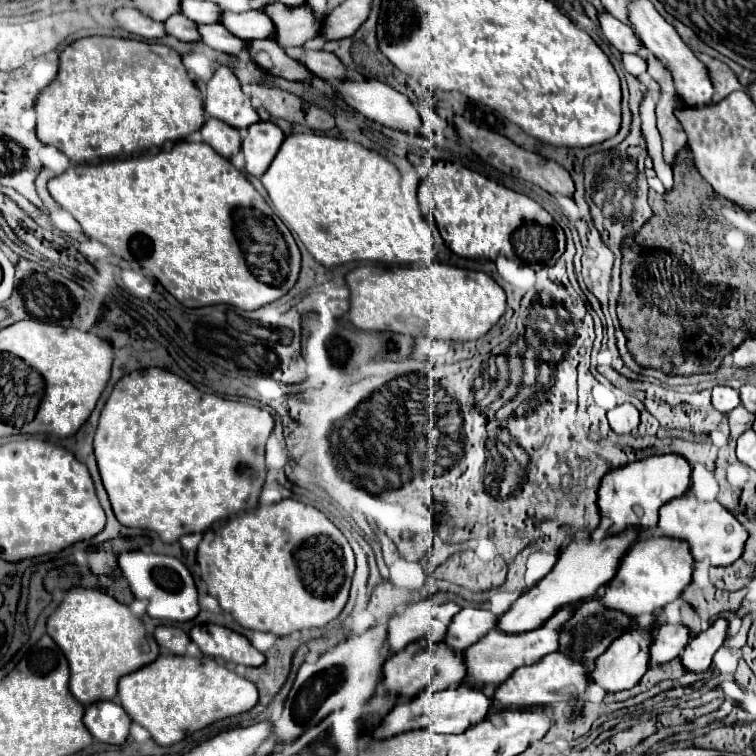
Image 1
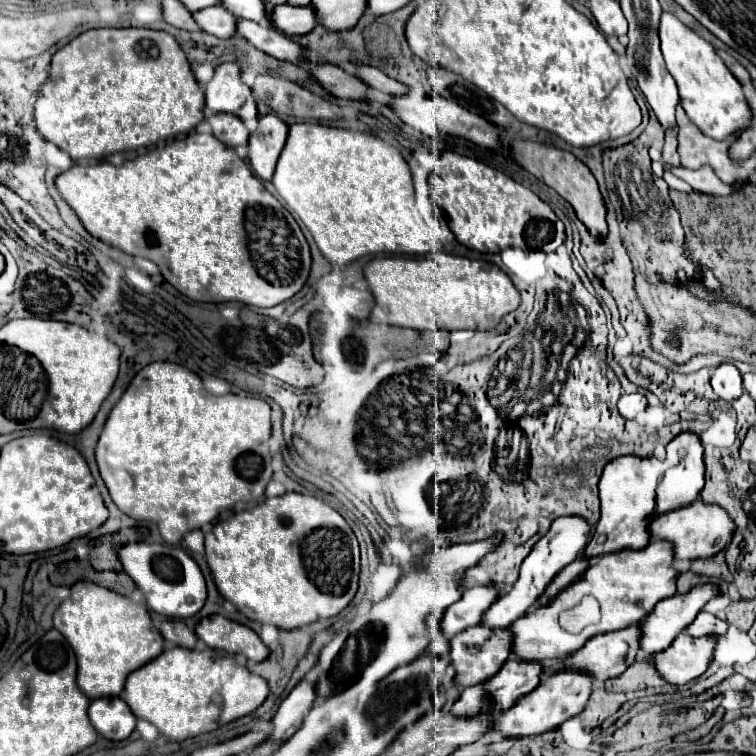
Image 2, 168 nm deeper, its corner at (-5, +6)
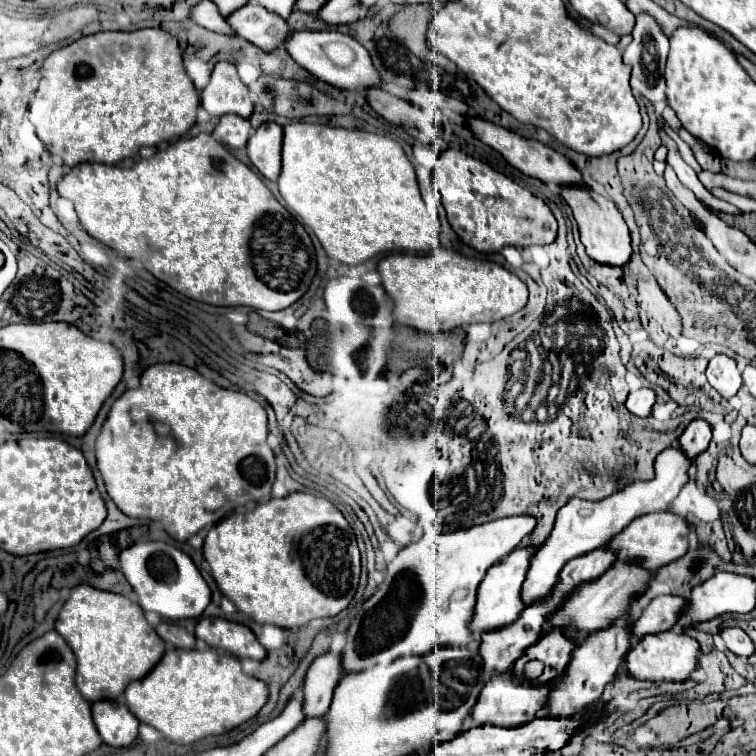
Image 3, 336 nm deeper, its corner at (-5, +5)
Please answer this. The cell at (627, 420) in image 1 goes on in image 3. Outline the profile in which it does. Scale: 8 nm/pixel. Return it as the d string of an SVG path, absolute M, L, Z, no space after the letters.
M649 387L631 391L627 397L627 409L637 415L637 417L647 417L651 415L651 407L655 403L655 391Z

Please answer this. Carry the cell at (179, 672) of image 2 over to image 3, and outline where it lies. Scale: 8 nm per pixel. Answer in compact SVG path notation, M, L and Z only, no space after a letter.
M169 649L157 667L143 679L129 683L125 701L133 715L157 731L167 741L191 745L199 739L221 735L239 727L259 713L267 703L267 685L241 669L233 655L219 655L217 649L189 653L187 649Z

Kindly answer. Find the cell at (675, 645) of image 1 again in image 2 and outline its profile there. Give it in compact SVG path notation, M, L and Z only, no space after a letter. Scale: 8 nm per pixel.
M701 612L697 614L697 618L689 624L689 628L685 628L685 634L691 634L691 636L707 636L707 634L713 634L713 636L723 636L727 632L727 624L723 620L719 620L717 616L709 614L709 612Z

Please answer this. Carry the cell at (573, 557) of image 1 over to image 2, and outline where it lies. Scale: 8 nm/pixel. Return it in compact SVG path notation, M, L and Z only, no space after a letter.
M571 562L565 570L561 570L561 574L557 574L557 578L553 578L553 582L549 584L549 590L541 594L541 598L537 600L537 606L543 606L545 602L549 602L549 598L553 598L553 594L557 594L557 590L565 590L569 582L575 582L577 578L581 578L581 570L585 570L585 566L589 566L589 562Z

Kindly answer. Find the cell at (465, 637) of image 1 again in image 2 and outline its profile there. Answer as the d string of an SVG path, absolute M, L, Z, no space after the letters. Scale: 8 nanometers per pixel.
M579 516L557 518L553 522L551 530L533 546L531 554L523 560L521 574L519 574L519 580L515 582L515 586L507 594L497 598L497 602L493 602L493 606L489 606L489 610L485 612L485 618L481 618L479 624L489 626L489 630L497 630L497 628L505 628L511 622L515 622L517 618L521 618L535 604L535 600L541 596L545 586L555 578L555 574L577 558L577 552L585 546L585 534L589 530L591 530L591 526Z

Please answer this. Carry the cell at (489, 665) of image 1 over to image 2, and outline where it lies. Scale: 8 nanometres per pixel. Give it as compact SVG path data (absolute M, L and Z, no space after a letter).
M651 540L641 550L593 558L579 582L573 582L547 606L533 608L507 628L513 630L513 656L521 658L521 662L523 658L533 658L533 662L541 662L547 668L579 650L595 634L637 626L659 600L677 594L677 576L679 572L673 568L673 544L665 540Z

